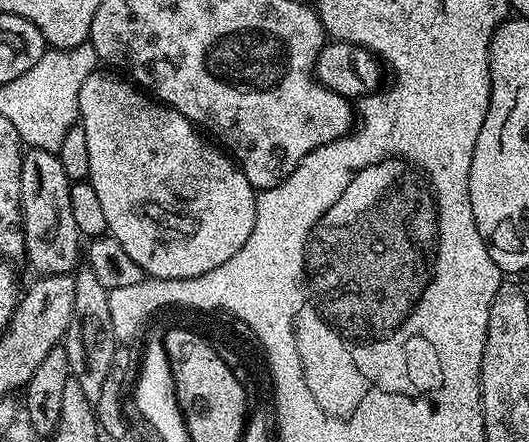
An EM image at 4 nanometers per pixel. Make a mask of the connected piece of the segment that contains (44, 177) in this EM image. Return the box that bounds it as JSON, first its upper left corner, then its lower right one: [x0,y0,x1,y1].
[20,149,82,275]

